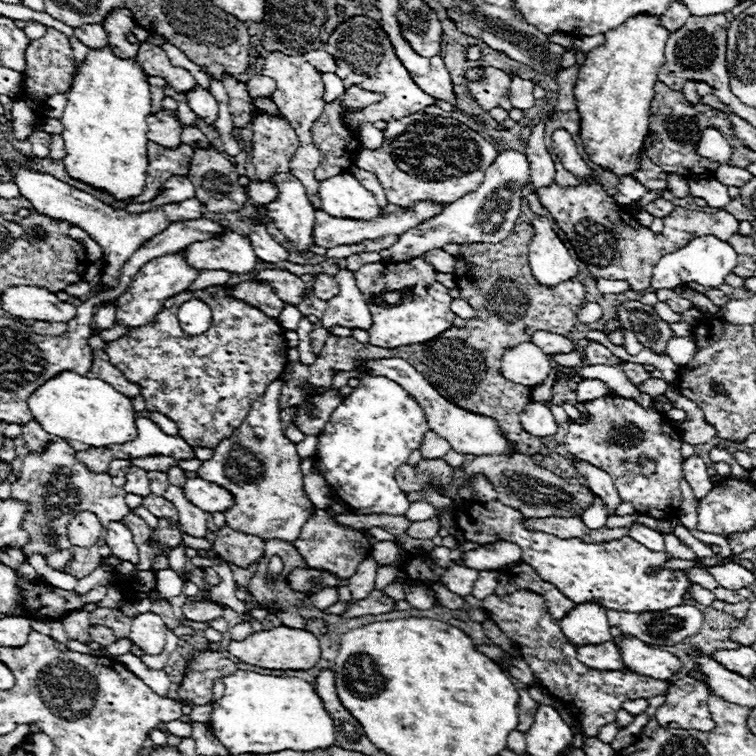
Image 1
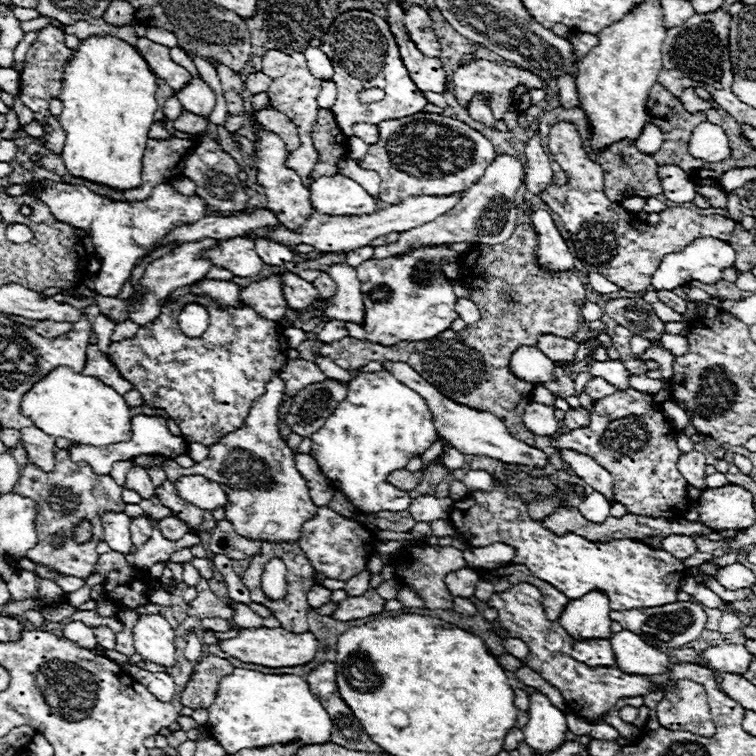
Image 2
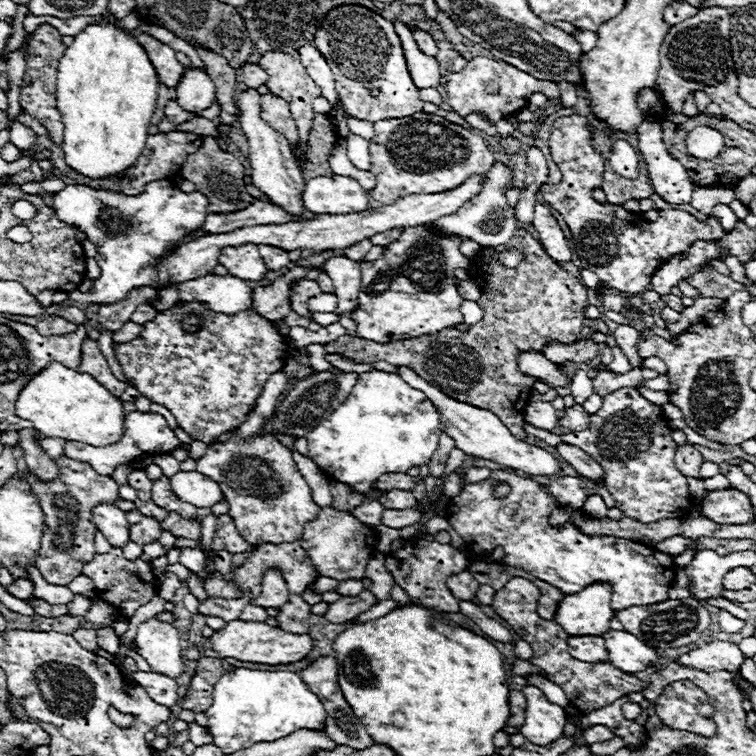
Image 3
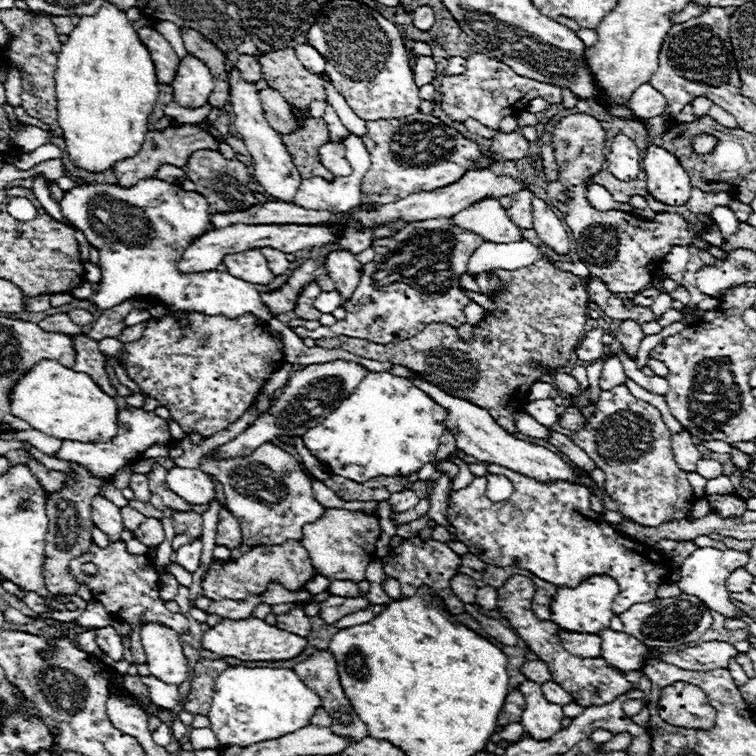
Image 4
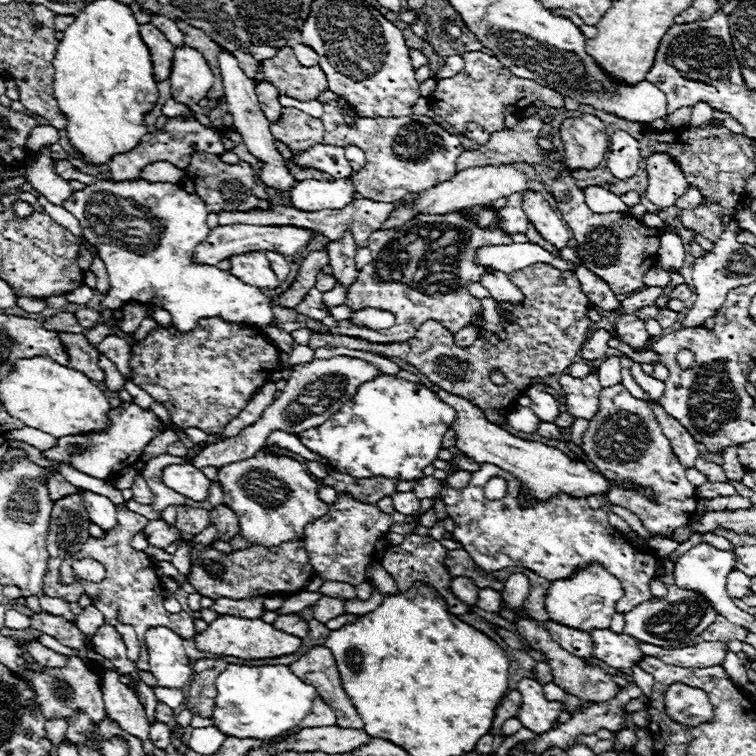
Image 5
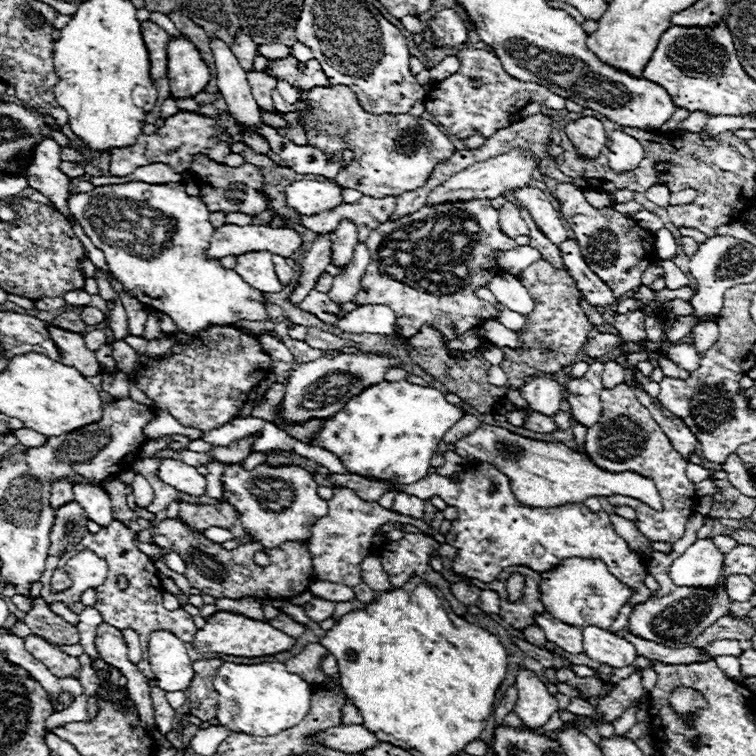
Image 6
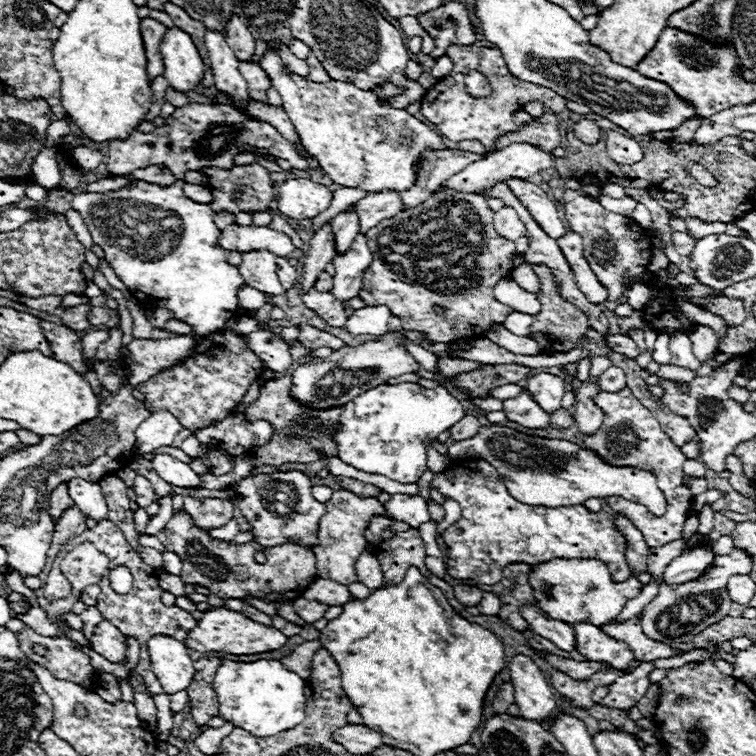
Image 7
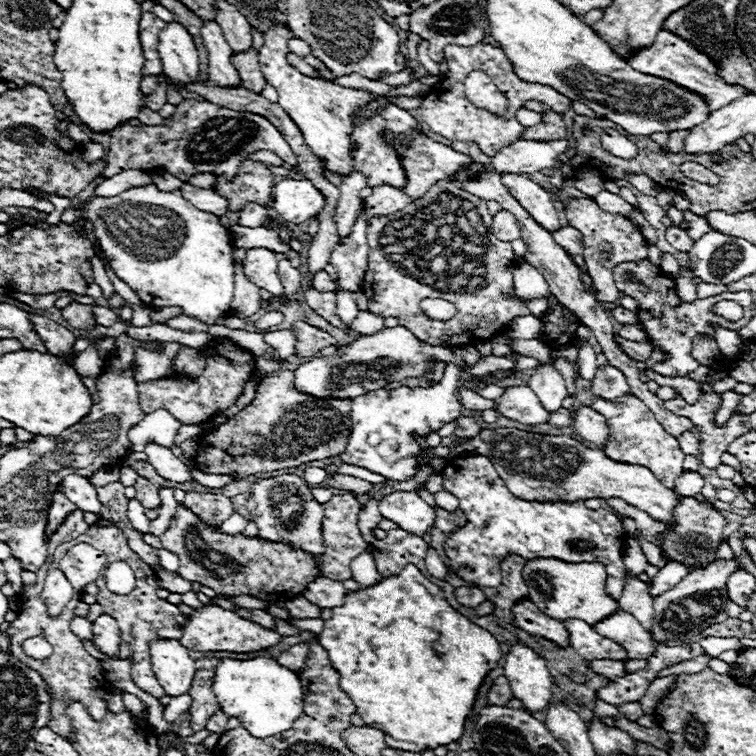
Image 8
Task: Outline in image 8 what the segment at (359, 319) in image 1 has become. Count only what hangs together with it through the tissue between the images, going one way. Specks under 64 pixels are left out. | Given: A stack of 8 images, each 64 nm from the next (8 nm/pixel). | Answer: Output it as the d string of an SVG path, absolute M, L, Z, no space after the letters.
M352 174L348 178L342 178L340 202L338 202L338 208L334 214L334 222L336 222L340 240L352 232L352 226L358 218L358 210L362 208L362 200L358 198L358 192L364 186L366 186L366 178L362 174Z

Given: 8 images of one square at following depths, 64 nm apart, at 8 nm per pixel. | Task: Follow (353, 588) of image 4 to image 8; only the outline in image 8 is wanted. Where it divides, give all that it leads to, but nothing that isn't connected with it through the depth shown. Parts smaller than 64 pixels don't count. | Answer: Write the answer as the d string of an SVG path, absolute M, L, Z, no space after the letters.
M318 576L302 594L304 598L312 600L312 604L320 604L320 608L336 608L344 604L346 588L338 580L328 580L324 576Z

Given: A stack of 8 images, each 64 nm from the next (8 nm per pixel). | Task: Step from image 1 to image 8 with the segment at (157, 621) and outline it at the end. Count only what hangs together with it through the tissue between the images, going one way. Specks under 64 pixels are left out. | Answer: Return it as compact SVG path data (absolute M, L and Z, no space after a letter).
M152 640L150 642L152 672L166 696L186 694L194 680L194 660L188 656L178 640Z

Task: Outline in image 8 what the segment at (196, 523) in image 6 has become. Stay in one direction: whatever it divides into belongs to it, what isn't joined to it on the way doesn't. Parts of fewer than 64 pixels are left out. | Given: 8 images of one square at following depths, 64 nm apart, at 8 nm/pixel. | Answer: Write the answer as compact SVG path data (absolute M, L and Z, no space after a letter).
M188 492L184 498L184 506L188 510L192 510L208 526L220 526L228 516L234 514L230 498L226 498L222 494Z

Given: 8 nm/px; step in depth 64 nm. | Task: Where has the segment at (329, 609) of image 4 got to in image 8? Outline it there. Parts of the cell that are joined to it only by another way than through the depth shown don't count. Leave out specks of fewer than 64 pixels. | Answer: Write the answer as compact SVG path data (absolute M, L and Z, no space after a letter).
M298 596L296 600L288 600L286 608L294 618L320 618L320 612L322 612L320 606L308 602L304 596Z

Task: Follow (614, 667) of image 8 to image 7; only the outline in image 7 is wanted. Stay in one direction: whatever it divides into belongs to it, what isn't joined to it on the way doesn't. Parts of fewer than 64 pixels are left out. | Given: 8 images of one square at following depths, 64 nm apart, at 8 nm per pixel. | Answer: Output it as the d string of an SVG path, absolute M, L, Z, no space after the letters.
M544 654L544 660L554 666L556 670L568 674L574 680L588 680L592 674L596 674L602 666L608 666L604 662L576 662L570 658L562 658L556 654Z

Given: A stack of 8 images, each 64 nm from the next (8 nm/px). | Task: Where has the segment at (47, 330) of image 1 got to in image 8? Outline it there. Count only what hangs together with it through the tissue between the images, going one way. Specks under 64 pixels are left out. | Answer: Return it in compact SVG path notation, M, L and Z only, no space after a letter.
M72 302L70 306L62 308L62 318L76 330L92 330L96 322L92 320L92 306Z

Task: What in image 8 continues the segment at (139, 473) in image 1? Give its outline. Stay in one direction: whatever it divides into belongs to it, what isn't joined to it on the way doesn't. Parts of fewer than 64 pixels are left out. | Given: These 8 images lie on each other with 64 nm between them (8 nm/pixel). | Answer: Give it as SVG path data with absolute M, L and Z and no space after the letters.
M140 476L140 478L136 480L134 488L136 488L136 500L138 500L144 508L158 508L158 506L160 506L158 490L156 490L148 480L144 480L144 478Z

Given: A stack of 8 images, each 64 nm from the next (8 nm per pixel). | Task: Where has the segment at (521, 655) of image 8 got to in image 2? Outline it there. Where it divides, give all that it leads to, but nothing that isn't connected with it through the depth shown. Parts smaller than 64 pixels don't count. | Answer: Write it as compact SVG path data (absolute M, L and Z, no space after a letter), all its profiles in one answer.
M544 694L530 696L530 720L524 732L524 742L538 754L550 754L566 742L566 718L564 712L554 708Z

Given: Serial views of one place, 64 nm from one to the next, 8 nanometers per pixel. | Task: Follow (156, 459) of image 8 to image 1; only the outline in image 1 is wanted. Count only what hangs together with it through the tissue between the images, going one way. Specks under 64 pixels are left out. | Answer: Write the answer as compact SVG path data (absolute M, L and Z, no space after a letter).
M188 478L184 486L186 498L204 512L226 512L234 506L234 496L226 488L202 478Z

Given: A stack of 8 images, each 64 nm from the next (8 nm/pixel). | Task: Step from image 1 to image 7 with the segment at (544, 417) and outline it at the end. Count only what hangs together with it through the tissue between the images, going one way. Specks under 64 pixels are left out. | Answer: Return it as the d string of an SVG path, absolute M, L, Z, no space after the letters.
M546 372L530 376L526 382L526 390L532 394L534 402L548 414L552 414L560 408L560 400L566 392L562 378L558 378L554 374L546 374Z

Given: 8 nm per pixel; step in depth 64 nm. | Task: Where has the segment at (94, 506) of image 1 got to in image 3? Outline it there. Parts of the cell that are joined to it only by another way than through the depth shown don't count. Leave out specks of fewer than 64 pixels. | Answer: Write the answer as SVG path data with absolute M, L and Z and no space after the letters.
M58 456L56 464L60 468L60 476L54 482L42 482L34 472L26 472L26 480L46 518L36 566L50 584L66 586L74 576L78 576L78 566L90 562L96 554L94 534L98 528L92 522L92 508L102 502L116 504L118 484L110 476L98 476L86 462Z

